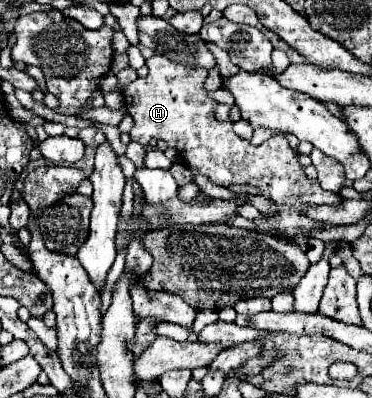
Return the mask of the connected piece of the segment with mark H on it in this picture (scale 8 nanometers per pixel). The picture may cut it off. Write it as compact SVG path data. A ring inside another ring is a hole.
M155 54L147 60L147 68L149 68L147 76L137 78L127 86L119 86L119 80L117 80L115 74L107 74L107 76L97 78L99 92L119 90L123 94L125 108L131 114L133 122L135 122L135 126L129 132L133 142L149 146L149 142L163 140L163 142L167 142L169 148L175 148L183 156L183 162L191 172L199 172L199 174L207 176L213 184L225 186L225 188L235 186L235 184L247 184L247 186L257 188L261 192L261 196L269 198L277 206L275 214L271 214L271 216L261 214L259 218L253 220L255 226L257 226L257 232L261 232L261 234L271 234L275 238L285 238L287 242L295 242L295 236L305 236L307 238L309 232L323 230L325 224L305 216L303 208L305 206L323 206L323 204L337 206L337 204L343 204L343 198L337 192L323 190L317 180L307 178L305 168L299 164L293 148L287 144L287 140L283 136L275 136L275 138L269 138L267 142L263 142L259 146L253 146L249 140L239 138L233 132L231 122L219 122L215 118L215 108L217 108L219 102L209 98L209 90L205 88L205 80L207 80L209 72L205 72L203 68L189 68L185 64L179 64L179 62L171 62L169 58L159 56L159 54Z

